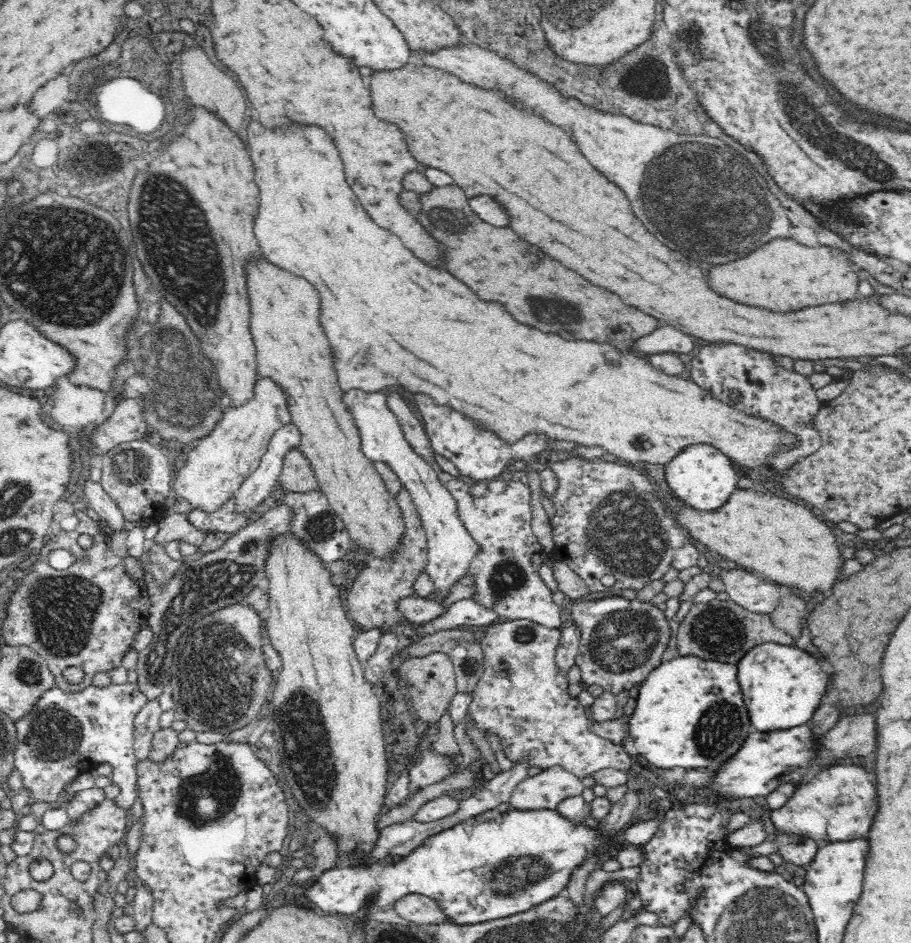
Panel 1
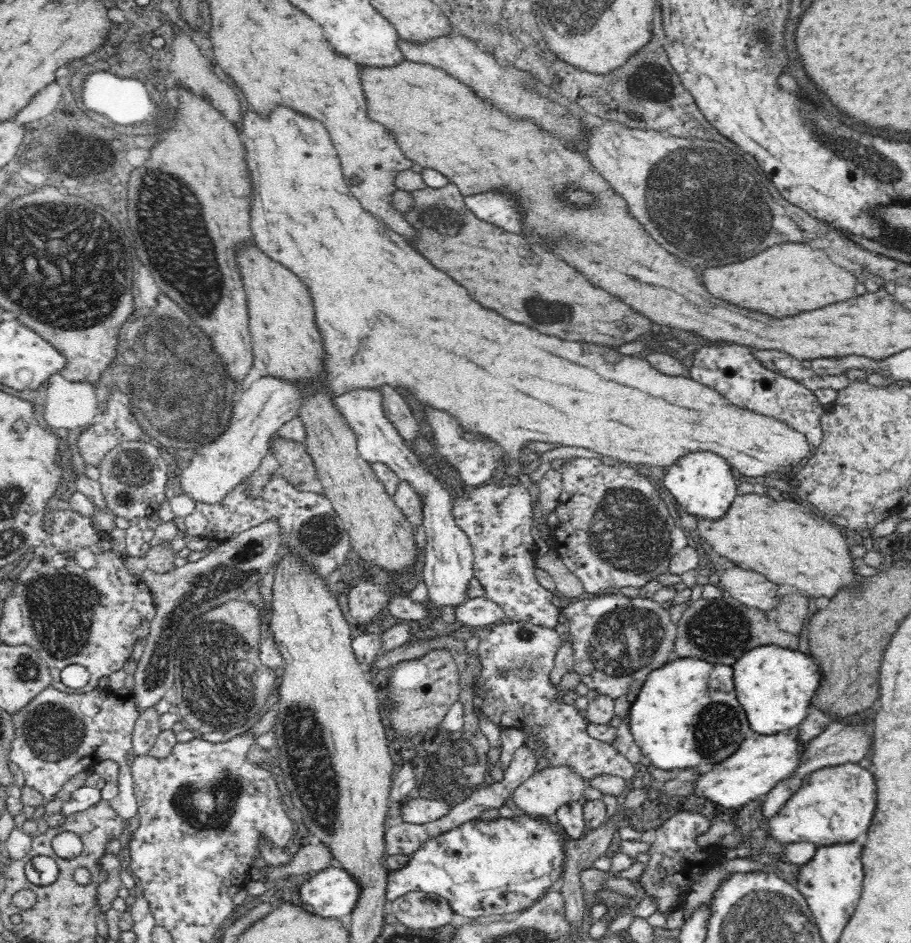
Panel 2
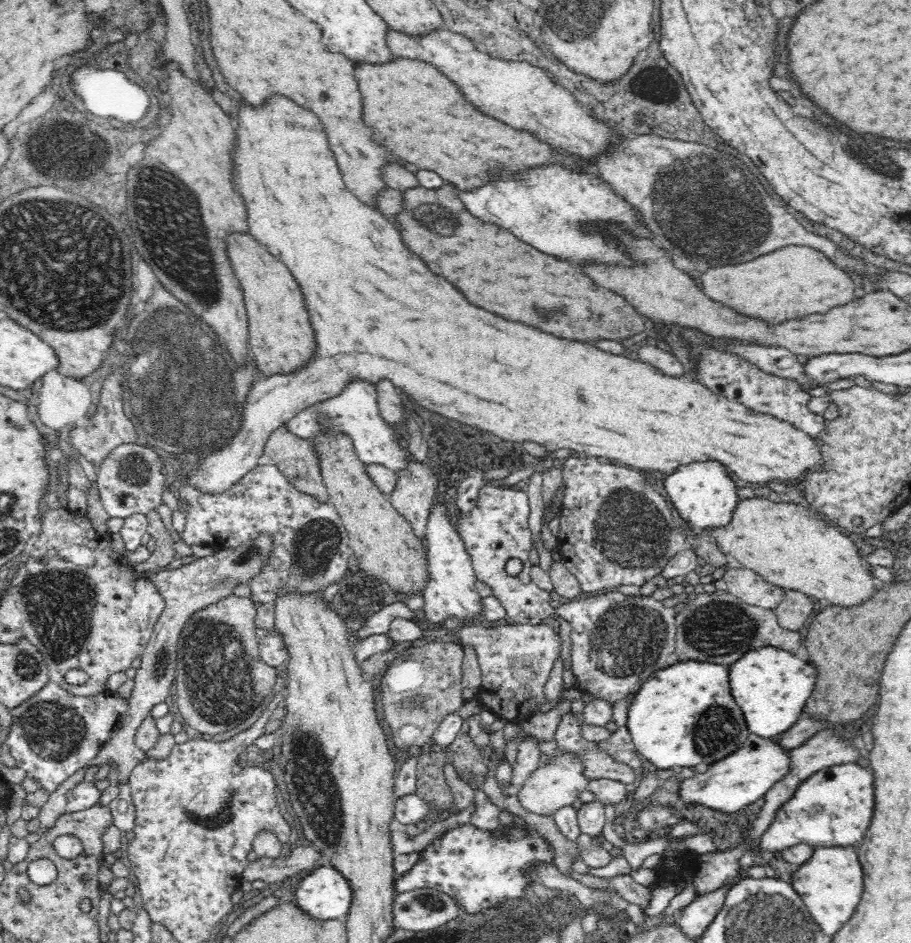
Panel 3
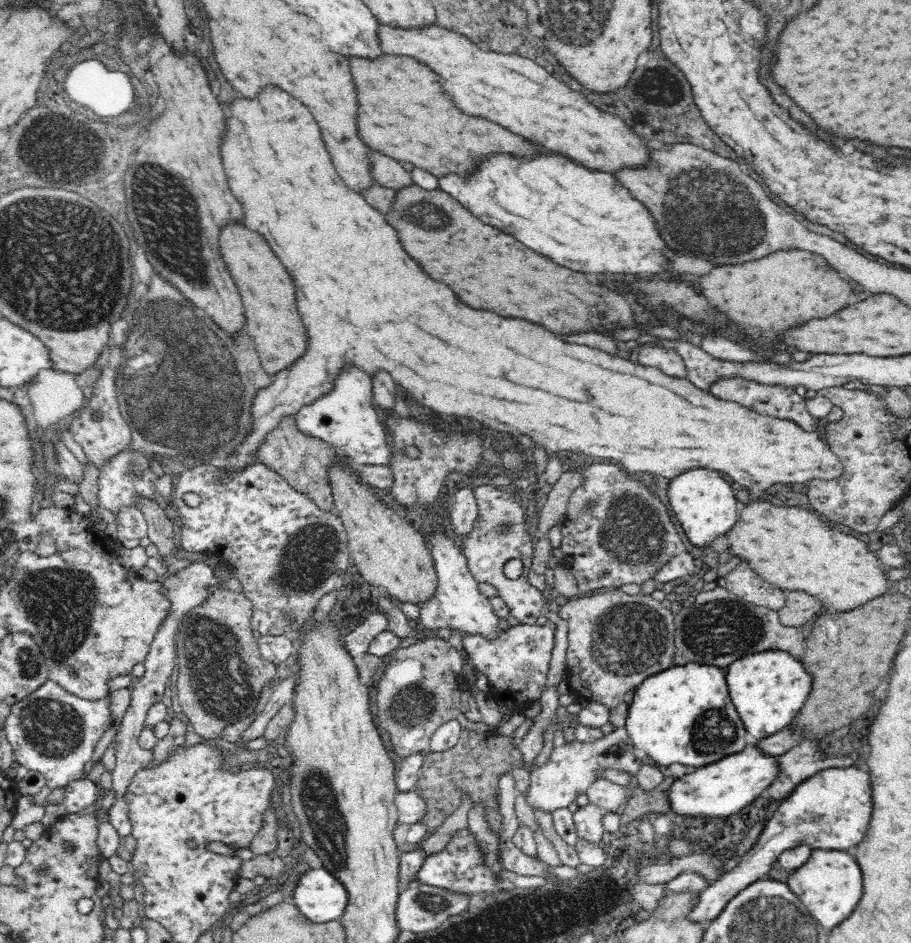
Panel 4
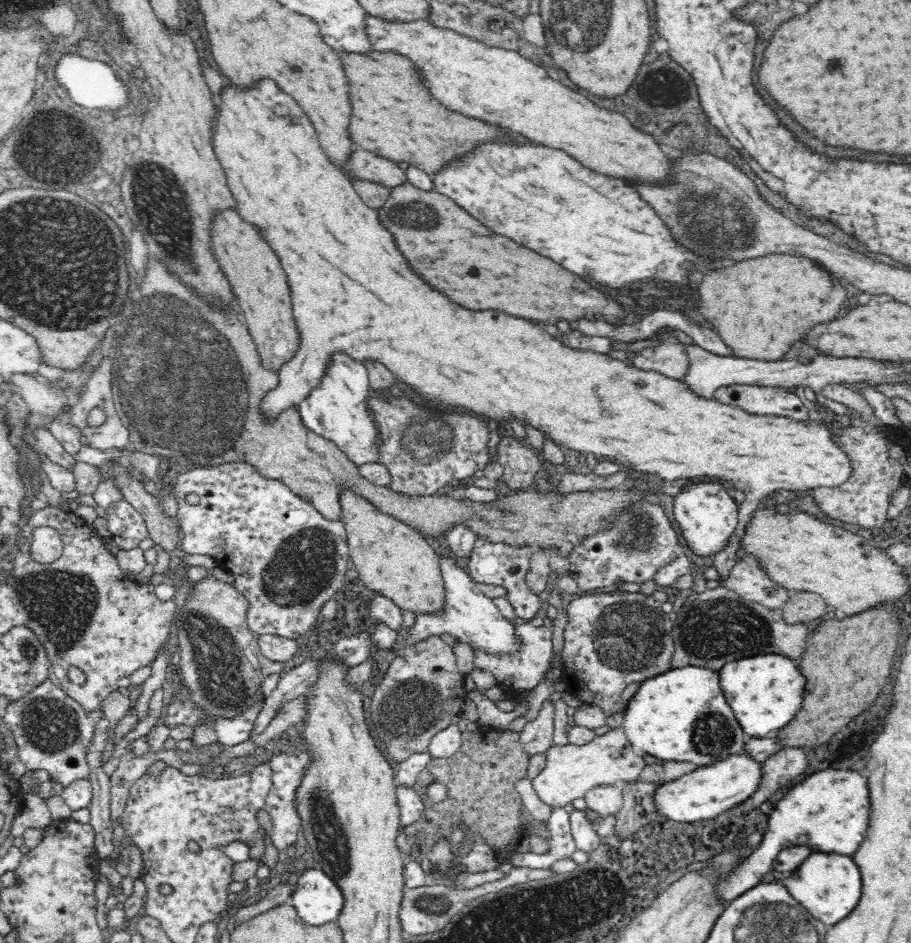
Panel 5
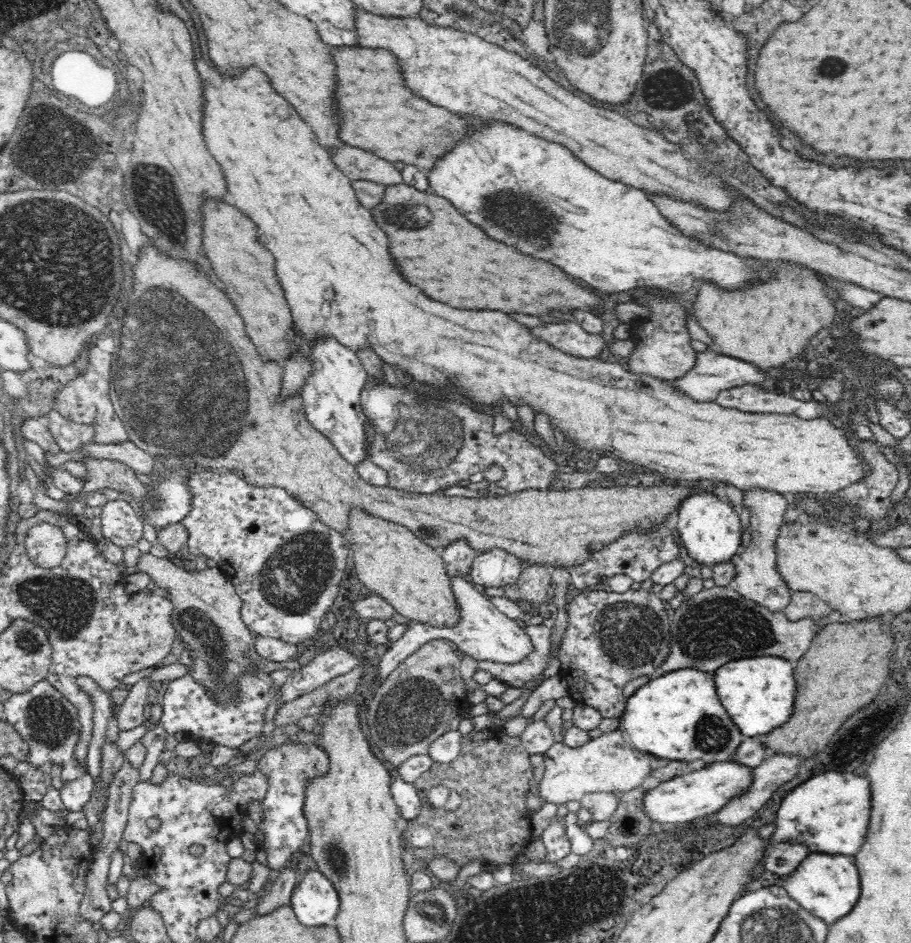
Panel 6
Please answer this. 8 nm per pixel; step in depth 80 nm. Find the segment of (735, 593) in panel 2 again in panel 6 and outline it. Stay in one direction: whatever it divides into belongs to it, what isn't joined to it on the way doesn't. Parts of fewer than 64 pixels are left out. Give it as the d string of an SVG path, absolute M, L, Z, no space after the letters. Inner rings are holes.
M748 492L744 496L743 504L752 509L750 544L732 556L736 575L727 586L738 595L757 602L770 611L782 611L791 599L792 590L777 575L777 555L773 551L773 542L777 538L778 526L782 524L782 514L788 507L787 500L776 492Z

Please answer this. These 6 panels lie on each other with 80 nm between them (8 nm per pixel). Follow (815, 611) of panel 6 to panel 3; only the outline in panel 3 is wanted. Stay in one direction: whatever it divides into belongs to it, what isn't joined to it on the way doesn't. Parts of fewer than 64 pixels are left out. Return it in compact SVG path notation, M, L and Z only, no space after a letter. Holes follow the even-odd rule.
M785 589L782 602L774 609L778 625L786 631L798 632L812 612L815 600L798 590Z

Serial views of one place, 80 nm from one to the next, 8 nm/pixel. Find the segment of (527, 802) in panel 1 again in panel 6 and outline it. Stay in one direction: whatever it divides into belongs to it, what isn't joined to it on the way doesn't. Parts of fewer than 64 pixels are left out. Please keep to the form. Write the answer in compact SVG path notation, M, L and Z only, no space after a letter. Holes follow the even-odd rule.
M623 729L602 733L578 748L555 742L544 754L544 776L538 784L538 794L546 803L566 804L596 791L627 791L642 784L650 772L650 759L628 744Z

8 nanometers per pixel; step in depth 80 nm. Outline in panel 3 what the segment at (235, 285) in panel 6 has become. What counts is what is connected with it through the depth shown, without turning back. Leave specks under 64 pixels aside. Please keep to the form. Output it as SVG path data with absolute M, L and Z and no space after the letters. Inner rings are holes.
M240 236L240 240L232 240L230 256L246 296L252 362L263 377L292 375L302 371L316 357L319 346L300 284L290 270L264 248L260 248L252 236Z

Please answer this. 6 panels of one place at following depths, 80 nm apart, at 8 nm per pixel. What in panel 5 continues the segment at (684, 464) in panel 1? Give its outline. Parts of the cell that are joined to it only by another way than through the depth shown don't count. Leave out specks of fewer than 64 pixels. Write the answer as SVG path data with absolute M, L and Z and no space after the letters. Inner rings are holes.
M686 482L674 496L673 512L689 548L698 556L713 557L728 544L738 522L739 505L720 482Z

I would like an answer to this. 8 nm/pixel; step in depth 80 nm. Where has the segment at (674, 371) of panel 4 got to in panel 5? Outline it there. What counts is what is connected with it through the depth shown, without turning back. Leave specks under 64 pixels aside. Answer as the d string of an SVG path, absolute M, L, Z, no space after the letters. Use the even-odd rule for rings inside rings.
M660 328L651 338L656 338L658 344L640 350L633 362L638 366L642 364L646 369L656 369L664 376L676 380L686 377L688 372L688 359L686 351L682 349L682 342L674 335L674 328Z

